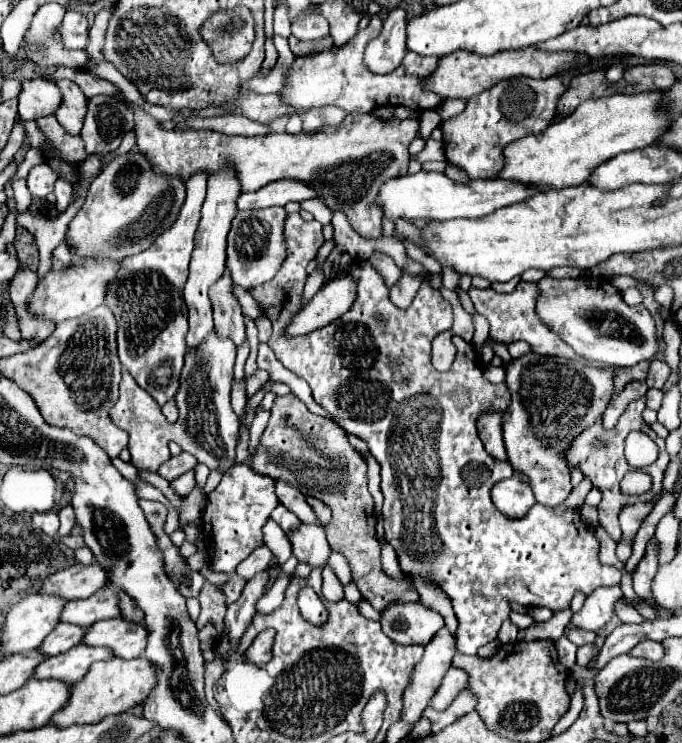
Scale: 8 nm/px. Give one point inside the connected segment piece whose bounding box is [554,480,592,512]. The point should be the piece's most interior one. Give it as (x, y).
(576, 497)

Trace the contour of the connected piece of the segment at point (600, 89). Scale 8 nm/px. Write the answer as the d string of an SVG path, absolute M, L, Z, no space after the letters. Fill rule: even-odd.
M594 70L594 72L584 72L572 78L570 88L564 92L564 96L558 102L558 114L568 116L576 110L578 104L590 98L604 98L616 92L616 86L610 84L604 78L604 70Z

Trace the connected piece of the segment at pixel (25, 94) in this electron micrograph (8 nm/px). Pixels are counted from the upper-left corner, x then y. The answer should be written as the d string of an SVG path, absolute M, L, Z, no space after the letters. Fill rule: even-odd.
M36 78L22 80L22 92L18 96L18 114L22 120L38 120L54 114L62 104L62 92L56 84Z

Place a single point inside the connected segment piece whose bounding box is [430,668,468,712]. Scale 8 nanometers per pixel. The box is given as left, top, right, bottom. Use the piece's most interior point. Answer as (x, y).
(455, 681)

